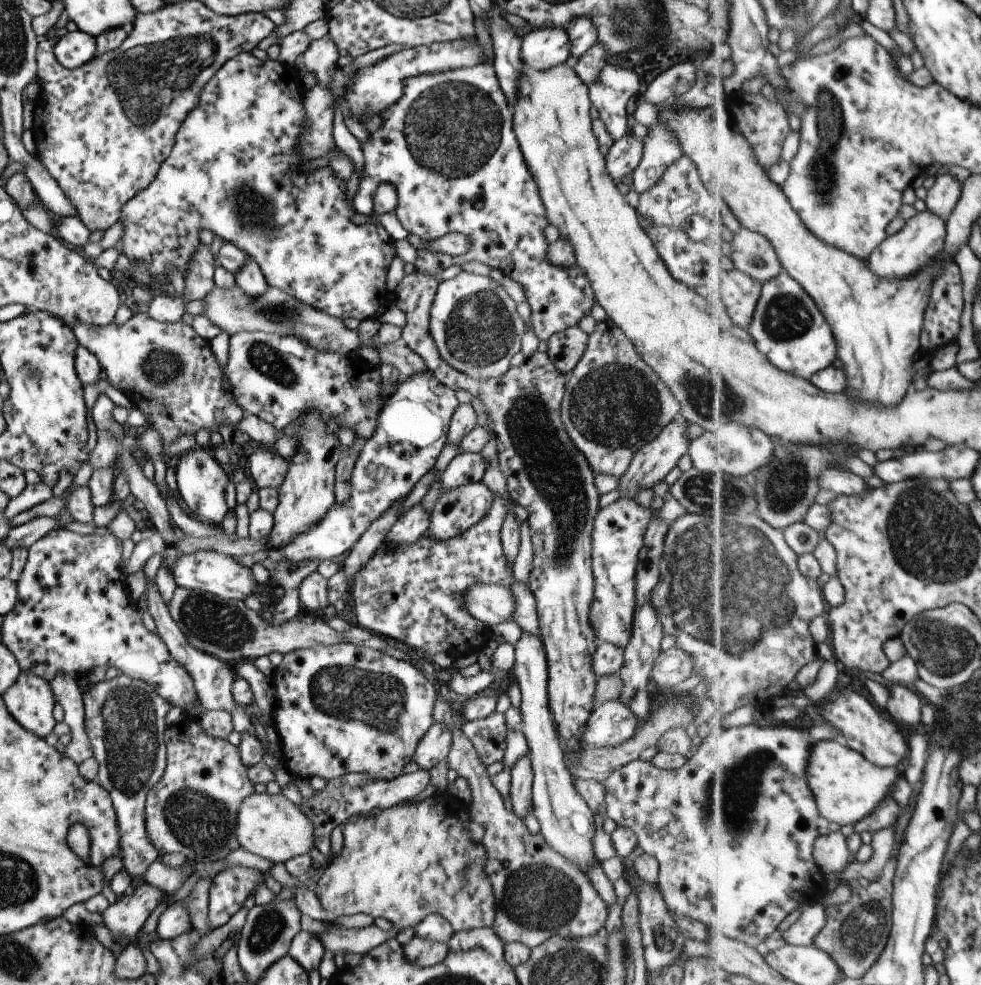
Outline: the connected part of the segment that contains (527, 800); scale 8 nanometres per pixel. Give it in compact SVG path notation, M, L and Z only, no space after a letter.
M530 754L522 760L518 760L511 770L510 796L512 801L512 812L524 820L524 816L533 810L532 786L533 770L530 762Z

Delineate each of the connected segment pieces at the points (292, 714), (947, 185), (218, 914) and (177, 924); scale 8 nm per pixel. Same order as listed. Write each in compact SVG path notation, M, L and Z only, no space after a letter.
M336 643L334 646L314 645L314 648L300 648L283 656L283 661L275 667L270 677L276 693L277 706L272 712L272 724L281 741L282 751L280 762L297 778L311 779L320 776L326 780L338 779L346 774L363 774L372 780L392 780L400 776L404 766L412 761L416 747L426 731L434 724L434 705L437 701L436 688L432 678L423 673L422 668L404 660L384 654L379 650L354 646L352 643Z
M948 172L938 176L936 184L928 190L929 210L949 221L963 195L964 185Z
M234 866L214 874L210 884L208 922L214 930L234 916L248 896L254 896L259 885L264 883L261 870Z
M180 901L169 905L162 912L162 915L158 918L158 926L154 934L158 939L172 940L172 938L178 938L178 936L192 930L192 920L186 912L184 902Z

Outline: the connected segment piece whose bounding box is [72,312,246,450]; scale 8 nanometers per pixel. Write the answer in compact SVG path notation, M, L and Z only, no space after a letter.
M147 312L144 313L136 313L133 314L132 317L124 324L117 324L116 322L112 322L108 326L95 327L90 326L90 324L82 324L82 322L78 322L72 326L74 334L79 342L79 345L82 348L86 348L96 356L102 370L106 372L108 382L115 387L116 389L120 389L123 394L126 394L127 397L131 400L133 406L138 408L141 412L144 412L146 416L146 426L147 428L154 428L158 434L160 434L160 440L162 440L162 448L163 450L168 450L170 448L171 442L176 442L182 434L188 434L188 432L198 432L200 428L206 428L206 430L210 430L210 432L218 432L220 430L220 426L236 426L240 420L242 420L245 411L240 408L240 405L236 402L233 394L230 392L226 392L224 390L224 386L222 386L222 366L220 366L220 362L218 362L218 358L216 358L216 354L212 350L211 344L209 340L203 339L201 336L198 336L198 333L194 330L192 325L187 325L184 321L178 321L173 323L163 323L154 320L154 318L150 318L150 314Z

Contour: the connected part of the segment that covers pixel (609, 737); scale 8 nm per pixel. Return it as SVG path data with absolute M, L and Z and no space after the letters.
M619 698L595 707L580 738L582 747L614 748L634 736L639 721Z

